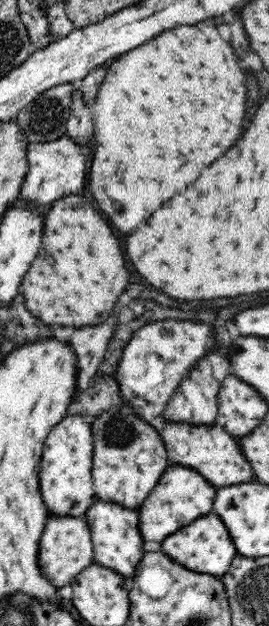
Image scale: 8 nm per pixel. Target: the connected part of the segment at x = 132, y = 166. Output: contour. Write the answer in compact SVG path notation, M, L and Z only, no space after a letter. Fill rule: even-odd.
M208 23L180 25L164 31L148 41L148 45L144 43L131 49L110 63L104 83L97 91L96 103L92 105L98 149L88 173L88 187L98 201L98 209L108 215L116 229L134 231L164 201L182 193L200 177L202 169L236 145L246 117L246 85L230 43Z

